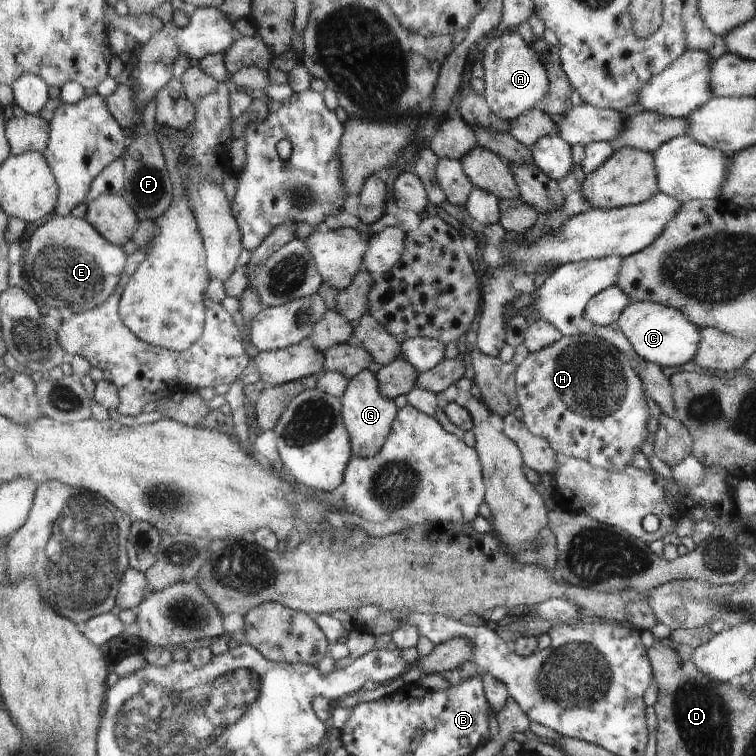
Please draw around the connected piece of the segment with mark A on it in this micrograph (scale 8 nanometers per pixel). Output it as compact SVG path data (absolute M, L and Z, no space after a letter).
M508 33L488 39L489 43L481 61L484 65L485 81L483 96L499 118L511 122L523 116L528 110L539 108L542 98L548 91L546 72L536 54L526 46L526 42L518 34Z

